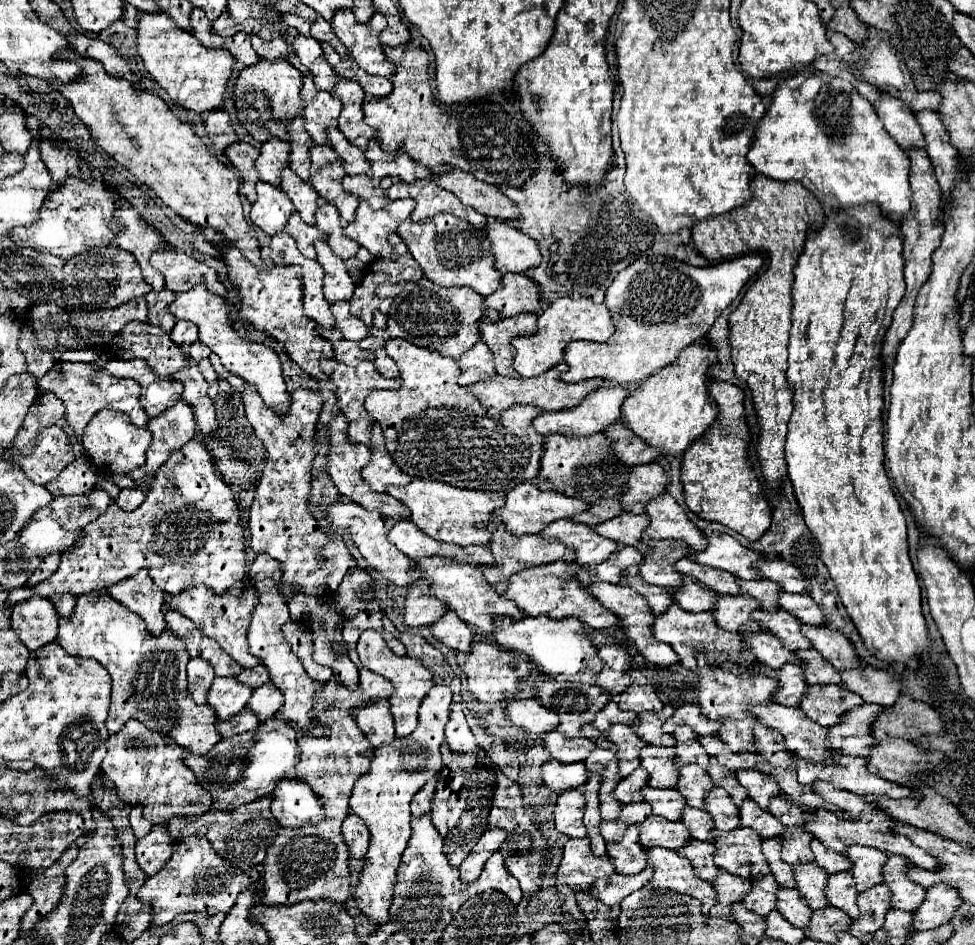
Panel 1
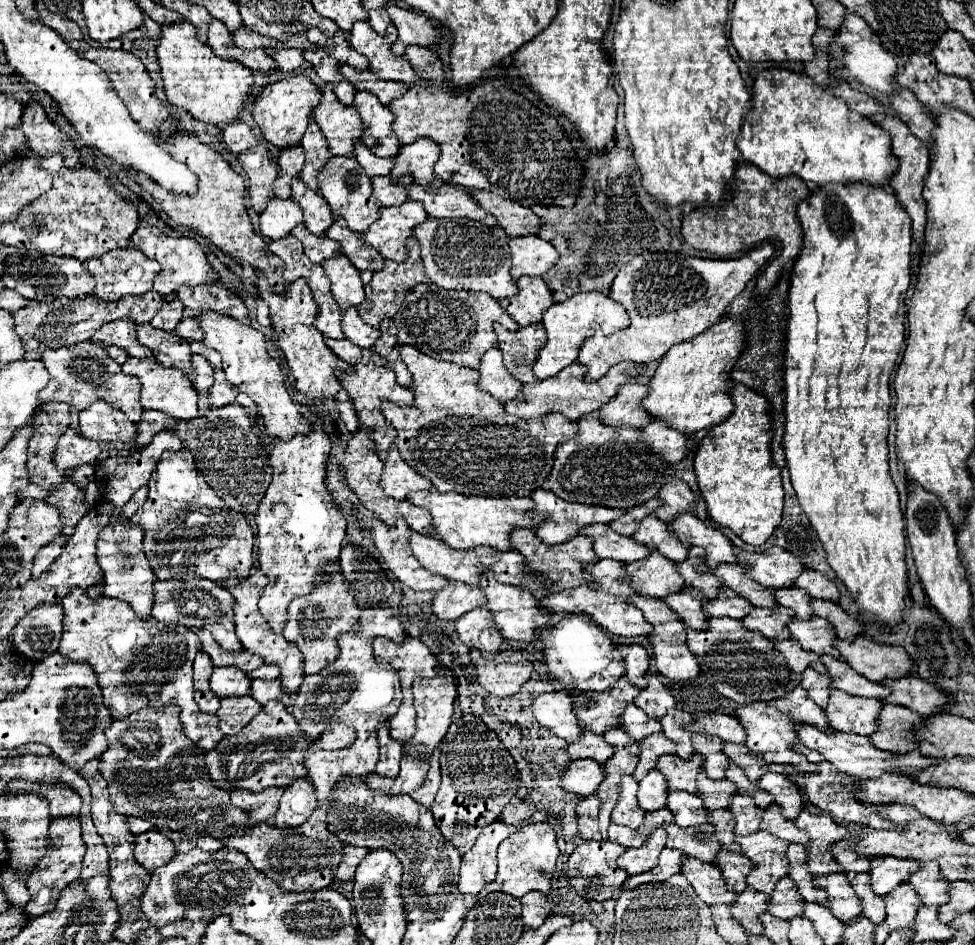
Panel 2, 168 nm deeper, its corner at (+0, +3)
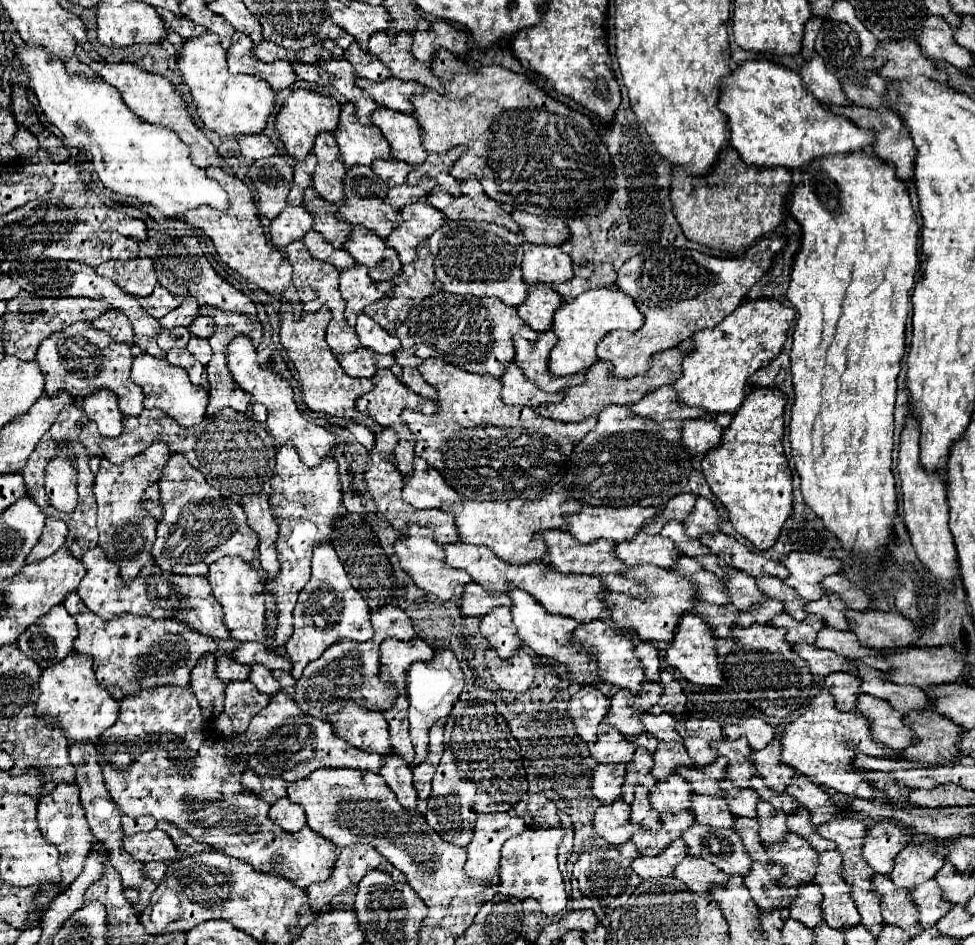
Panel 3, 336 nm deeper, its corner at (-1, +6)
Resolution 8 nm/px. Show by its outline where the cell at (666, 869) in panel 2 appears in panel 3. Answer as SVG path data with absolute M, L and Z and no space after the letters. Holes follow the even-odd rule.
M688 855L682 861L682 865L678 865L678 873L674 873L674 877L680 879L694 893L708 893L714 885L726 887L730 879L726 873L722 873L712 863L692 857L692 855Z

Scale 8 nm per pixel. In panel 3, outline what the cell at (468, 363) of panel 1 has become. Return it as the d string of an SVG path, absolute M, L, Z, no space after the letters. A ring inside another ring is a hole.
M516 363L506 369L506 375L500 379L502 383L502 399L510 405L528 405L540 407L546 403L562 401L562 393L546 393L538 389L520 369Z

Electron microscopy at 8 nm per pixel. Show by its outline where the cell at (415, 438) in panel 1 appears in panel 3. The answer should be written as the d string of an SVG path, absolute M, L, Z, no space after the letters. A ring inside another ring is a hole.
M426 359L426 361L422 361L422 365L420 365L418 369L420 369L422 377L440 393L440 399L438 399L440 411L438 411L436 415L430 415L430 417L428 417L428 415L422 415L422 413L406 411L406 413L402 413L402 419L404 419L404 423L410 427L410 431L418 435L416 455L422 457L422 459L426 459L426 463L428 463L430 467L438 469L438 471L442 473L442 477L448 481L448 485L450 485L454 491L462 493L464 499L472 499L472 501L508 501L508 499L524 499L524 501L526 501L526 499L528 499L528 501L530 501L530 499L540 499L540 497L548 495L550 489L562 479L562 475L564 475L564 463L570 459L574 447L596 427L596 421L598 421L598 415L590 415L586 421L580 421L580 423L562 423L562 421L546 419L546 417L542 417L538 411L534 411L534 409L530 409L530 407L506 405L506 403L502 401L502 395L500 395L502 385L500 385L500 381L498 381L496 377L466 373L464 369L458 369L458 367L454 367L454 365L446 365L442 359Z

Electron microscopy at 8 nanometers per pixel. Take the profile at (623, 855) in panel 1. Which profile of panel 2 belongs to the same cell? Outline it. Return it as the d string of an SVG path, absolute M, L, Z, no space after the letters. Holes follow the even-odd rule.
M657 828L651 838L641 846L641 848L627 848L619 858L617 864L619 868L627 870L627 874L641 874L653 868L657 864L657 858L665 846L665 830Z

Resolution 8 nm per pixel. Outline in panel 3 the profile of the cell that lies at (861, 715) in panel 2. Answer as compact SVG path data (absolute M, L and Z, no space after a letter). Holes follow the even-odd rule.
M862 695L858 697L856 713L874 721L874 737L878 743L890 745L892 749L906 749L916 741L914 731L904 723L904 715L884 699Z

